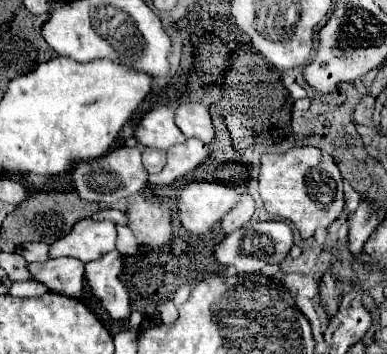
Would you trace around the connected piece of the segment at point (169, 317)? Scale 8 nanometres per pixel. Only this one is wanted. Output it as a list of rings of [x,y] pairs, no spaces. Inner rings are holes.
[[[172,301],[160,305],[158,311],[160,311],[160,317],[162,317],[162,323],[174,323],[176,317],[178,317],[178,311],[176,311],[176,307],[174,307]]]

